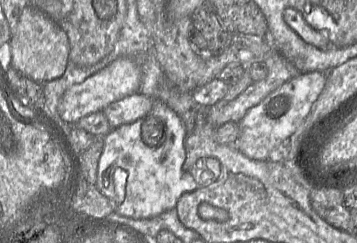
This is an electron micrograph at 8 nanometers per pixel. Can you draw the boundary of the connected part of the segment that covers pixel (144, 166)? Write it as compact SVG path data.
M156 98L144 117L111 129L104 137L96 187L107 197L113 212L133 219L152 218L175 208L184 192L200 187L195 177L183 170L185 138L186 130L180 116Z

